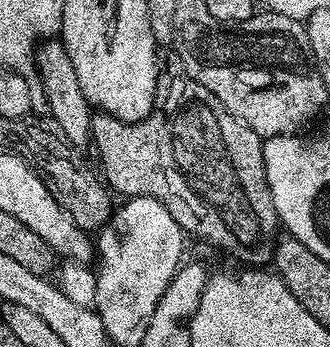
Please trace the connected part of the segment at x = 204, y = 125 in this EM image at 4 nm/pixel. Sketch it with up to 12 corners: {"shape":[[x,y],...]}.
{"shape":[[165,56],[154,108],[90,120],[101,178],[273,260],[261,135]]}

